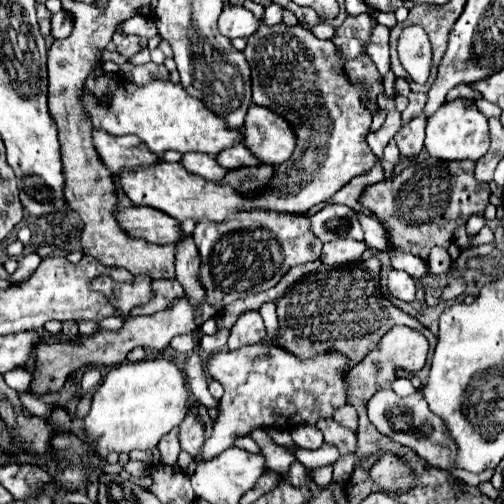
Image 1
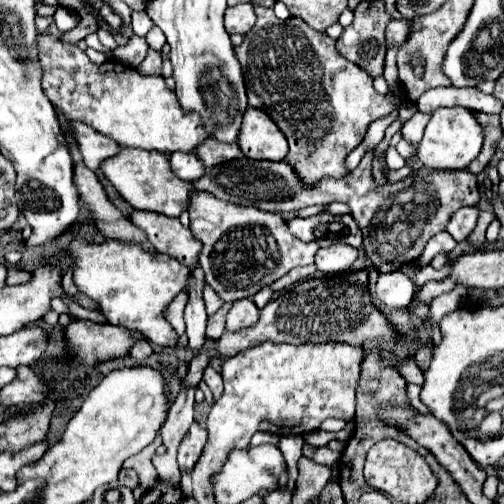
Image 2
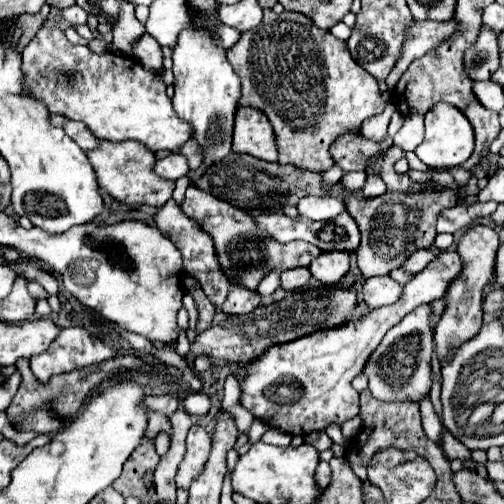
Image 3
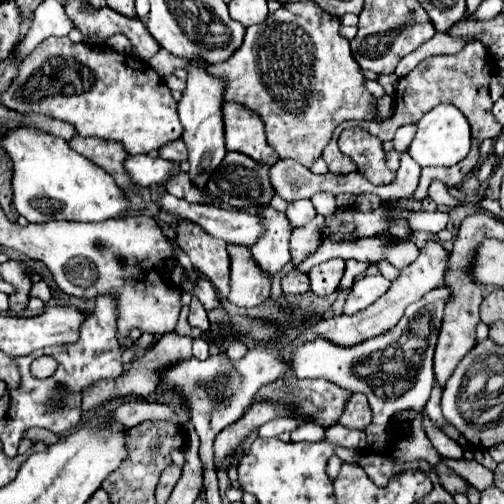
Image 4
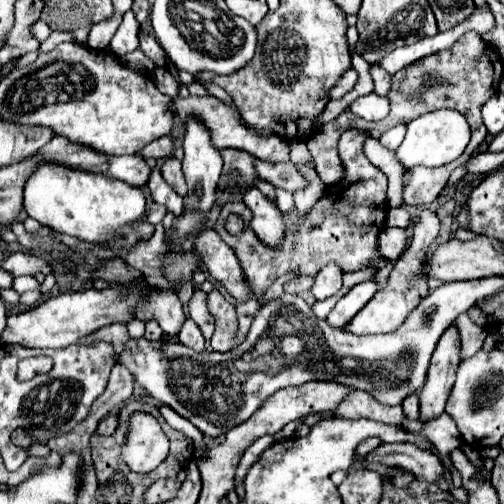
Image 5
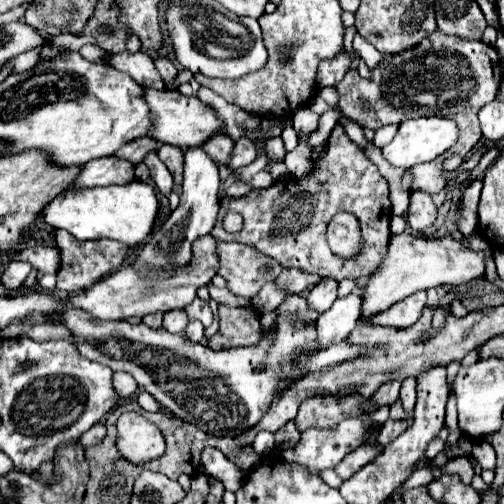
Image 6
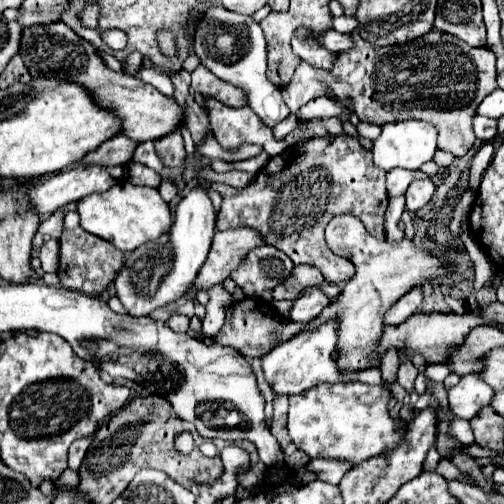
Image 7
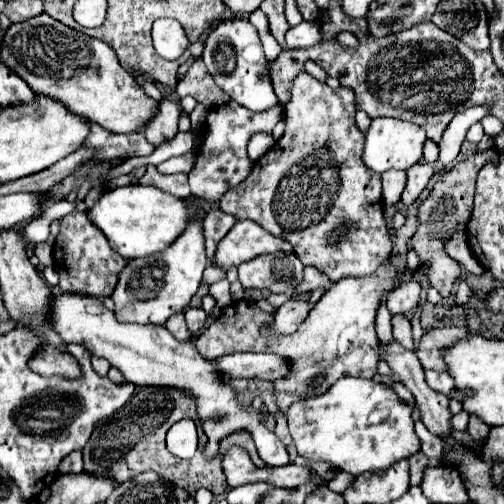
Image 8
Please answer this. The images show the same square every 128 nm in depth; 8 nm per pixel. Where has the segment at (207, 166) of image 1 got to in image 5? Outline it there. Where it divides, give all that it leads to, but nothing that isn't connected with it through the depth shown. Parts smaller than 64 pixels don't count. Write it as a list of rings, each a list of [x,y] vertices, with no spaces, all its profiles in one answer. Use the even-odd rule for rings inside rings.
[[[132,154],[132,156],[110,156],[108,158],[108,170],[104,172],[108,178],[122,180],[130,186],[144,186],[148,182],[150,168],[144,162],[144,158]]]

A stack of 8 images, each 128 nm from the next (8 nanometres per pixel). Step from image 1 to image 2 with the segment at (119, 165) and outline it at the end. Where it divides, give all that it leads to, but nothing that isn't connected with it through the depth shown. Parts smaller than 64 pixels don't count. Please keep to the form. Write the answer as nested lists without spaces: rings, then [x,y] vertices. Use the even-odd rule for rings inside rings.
[[[66,122],[74,144],[78,146],[84,166],[88,166],[90,170],[98,170],[100,160],[106,160],[114,154],[118,154],[118,144],[106,136],[102,136],[100,132],[96,132],[94,128],[88,128],[88,124],[84,122]]]

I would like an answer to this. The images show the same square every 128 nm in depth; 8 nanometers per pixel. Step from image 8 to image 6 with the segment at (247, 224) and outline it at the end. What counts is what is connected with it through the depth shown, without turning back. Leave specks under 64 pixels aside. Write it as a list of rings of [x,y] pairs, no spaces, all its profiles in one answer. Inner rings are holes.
[[[202,236],[194,242],[194,256],[192,262],[184,268],[176,268],[174,272],[144,272],[144,276],[136,274],[130,264],[124,264],[108,278],[100,280],[96,286],[88,288],[82,294],[70,296],[70,302],[78,308],[88,310],[98,320],[126,320],[130,316],[146,316],[152,312],[168,312],[176,308],[188,306],[196,298],[196,290],[200,286],[208,286],[212,276],[216,274],[216,268],[220,266],[218,256],[218,240],[214,236]]]

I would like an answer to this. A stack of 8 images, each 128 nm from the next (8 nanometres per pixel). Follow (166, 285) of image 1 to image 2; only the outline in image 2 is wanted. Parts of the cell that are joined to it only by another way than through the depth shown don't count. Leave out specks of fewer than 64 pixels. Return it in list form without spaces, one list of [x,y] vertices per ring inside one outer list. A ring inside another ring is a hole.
[[[180,292],[180,294],[172,300],[172,304],[168,306],[168,312],[166,312],[170,324],[172,324],[174,330],[180,332],[180,334],[184,332],[184,318],[182,318],[182,312],[184,312],[184,308],[186,308],[186,302],[188,302],[188,294],[186,294],[186,292]]]

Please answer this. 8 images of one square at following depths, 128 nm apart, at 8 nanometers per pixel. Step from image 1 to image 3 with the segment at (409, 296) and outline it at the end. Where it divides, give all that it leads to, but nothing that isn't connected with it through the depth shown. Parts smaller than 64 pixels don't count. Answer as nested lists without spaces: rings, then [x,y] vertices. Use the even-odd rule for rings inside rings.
[[[374,276],[362,284],[362,296],[368,308],[378,308],[396,302],[400,298],[400,292],[402,286],[390,276]]]

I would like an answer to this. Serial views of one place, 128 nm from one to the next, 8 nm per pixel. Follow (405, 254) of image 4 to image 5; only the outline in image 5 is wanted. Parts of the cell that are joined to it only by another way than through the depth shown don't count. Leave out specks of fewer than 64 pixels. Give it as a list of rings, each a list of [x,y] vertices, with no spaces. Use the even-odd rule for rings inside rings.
[[[384,226],[384,230],[378,236],[378,248],[380,254],[388,260],[396,260],[406,244],[406,230],[404,228],[390,228]]]

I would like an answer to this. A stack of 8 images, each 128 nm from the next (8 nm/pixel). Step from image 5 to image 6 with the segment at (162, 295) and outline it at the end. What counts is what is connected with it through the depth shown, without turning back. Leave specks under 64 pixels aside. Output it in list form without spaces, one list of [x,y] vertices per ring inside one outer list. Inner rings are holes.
[[[170,310],[164,314],[164,324],[162,324],[168,332],[174,334],[184,334],[184,328],[188,326],[188,316],[184,310]]]

